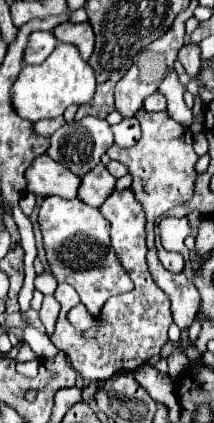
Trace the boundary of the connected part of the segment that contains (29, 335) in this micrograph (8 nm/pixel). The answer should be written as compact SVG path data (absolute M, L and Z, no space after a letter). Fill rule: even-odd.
M27 325L27 327L23 329L21 343L29 345L29 347L37 353L37 357L41 357L41 359L43 359L43 357L53 357L53 353L59 351L59 349L51 343L51 339L49 339L45 333L33 329L31 325Z

